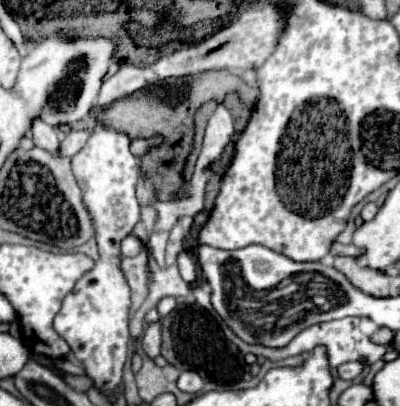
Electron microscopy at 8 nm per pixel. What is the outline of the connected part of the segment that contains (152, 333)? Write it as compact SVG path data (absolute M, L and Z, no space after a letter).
M160 323L148 325L142 337L142 349L150 359L156 359L160 355Z

